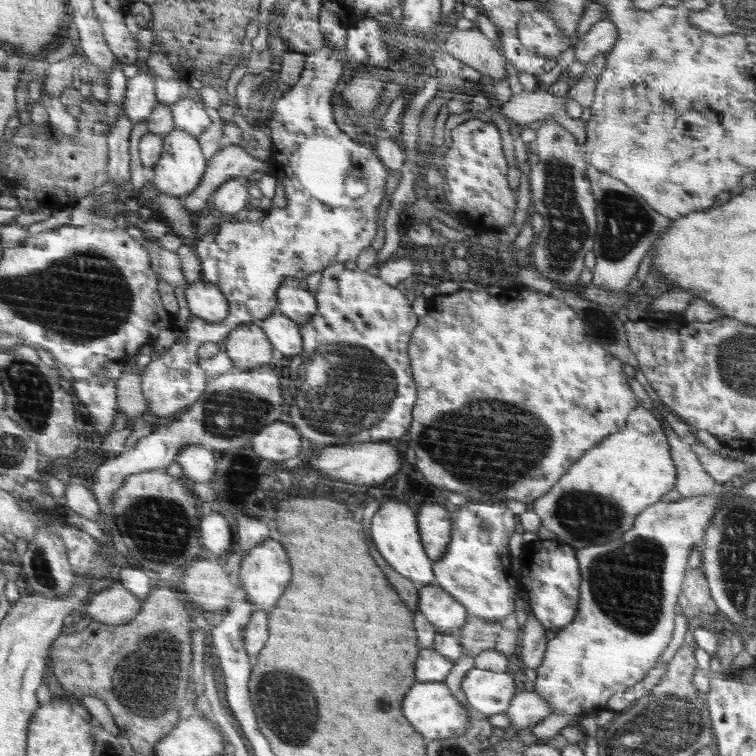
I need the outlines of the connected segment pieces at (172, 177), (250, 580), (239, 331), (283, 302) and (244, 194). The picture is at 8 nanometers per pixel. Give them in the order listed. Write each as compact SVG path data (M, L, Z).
M176 128L165 138L163 156L150 171L152 181L161 194L184 197L201 185L206 160L189 132Z
M264 540L262 544L258 543L248 550L242 560L242 570L238 572L239 586L246 591L248 600L262 610L274 608L280 594L286 590L290 578L292 578L292 572L290 572L288 554L282 548L282 544L276 540Z
M257 322L244 323L230 331L225 345L226 354L238 371L268 366L272 360L273 343Z
M290 276L284 280L276 292L276 299L276 310L299 324L309 323L312 316L317 314L316 296L312 296L306 288L300 288L296 277Z
M232 178L222 184L212 196L211 206L220 212L235 214L249 205L248 181L242 178Z

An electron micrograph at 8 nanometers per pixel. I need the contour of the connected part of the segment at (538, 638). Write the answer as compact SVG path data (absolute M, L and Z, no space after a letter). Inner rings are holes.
M531 607L528 608L526 625L522 629L522 662L528 669L540 666L548 646L548 636L544 625L534 617Z

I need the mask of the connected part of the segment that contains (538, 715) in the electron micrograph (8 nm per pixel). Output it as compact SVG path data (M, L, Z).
M519 690L513 696L512 706L504 713L510 717L510 725L517 731L517 728L520 730L541 723L553 714L553 710L550 703L537 692Z

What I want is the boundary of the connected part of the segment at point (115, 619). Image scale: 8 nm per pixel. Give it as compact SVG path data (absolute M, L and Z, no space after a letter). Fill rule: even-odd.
M123 582L99 588L84 608L92 620L111 625L131 623L141 614L144 601L126 587Z

